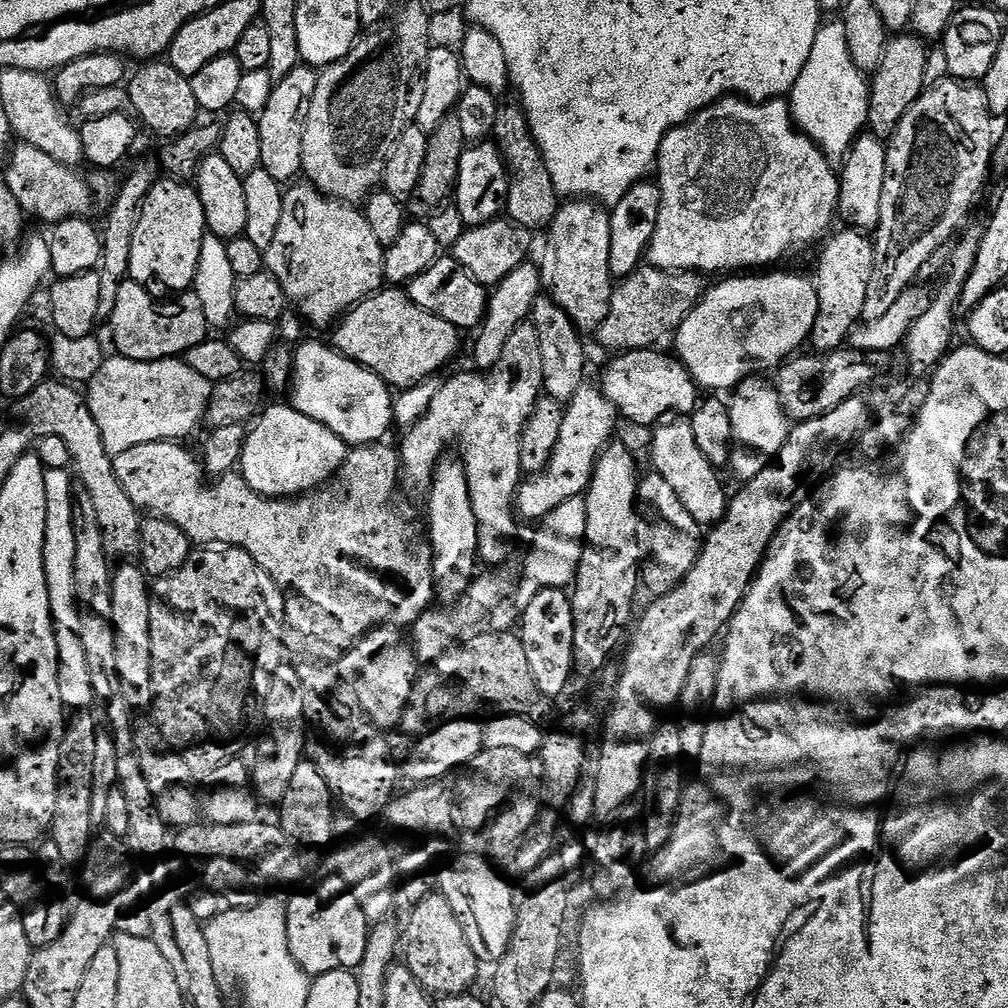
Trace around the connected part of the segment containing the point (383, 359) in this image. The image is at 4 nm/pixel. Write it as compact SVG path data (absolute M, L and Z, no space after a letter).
M388 286L374 296L357 304L335 325L336 340L334 347L351 360L357 360L362 366L378 374L393 389L403 390L421 384L423 380L435 377L439 368L444 368L456 356L460 348L461 333L450 322L422 310L408 299L399 287Z

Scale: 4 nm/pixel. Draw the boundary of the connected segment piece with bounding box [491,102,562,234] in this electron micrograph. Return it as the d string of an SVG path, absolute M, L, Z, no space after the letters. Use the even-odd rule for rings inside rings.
M505 103L501 107L496 115L491 139L500 151L500 157L504 159L504 168L508 172L507 219L533 234L539 233L539 228L551 228L552 223L556 221L562 197L556 191L554 178L550 178L550 170L546 170L544 156L536 144L534 134L530 130L530 122L519 103Z

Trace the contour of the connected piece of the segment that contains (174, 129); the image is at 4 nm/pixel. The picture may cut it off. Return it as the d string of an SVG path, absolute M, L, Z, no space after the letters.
M148 62L137 68L140 69L133 74L132 81L130 76L126 87L132 112L138 117L139 123L143 127L145 124L154 135L164 136L163 138L184 135L197 123L196 116L201 115L191 79L178 74L178 70L174 70L174 66L167 62Z

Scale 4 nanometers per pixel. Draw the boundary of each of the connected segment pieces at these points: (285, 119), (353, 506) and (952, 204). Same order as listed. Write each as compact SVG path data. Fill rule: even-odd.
M307 66L295 68L286 78L275 83L270 102L266 102L263 112L259 113L258 123L262 138L260 167L281 186L295 181L301 175L302 134L306 134L306 118L310 118L310 102L314 102L314 90L317 86L317 69Z
M170 440L146 442L142 446L130 446L130 450L124 450L122 454L112 457L112 465L122 490L130 497L130 502L134 502L134 506L140 509L141 513L178 526L191 538L193 545L227 546L244 548L248 551L250 558L254 558L254 562L258 562L258 566L262 566L262 570L266 570L266 574L270 574L270 578L274 578L274 582L284 593L283 621L290 633L291 643L293 640L308 655L305 657L311 658L313 661L336 662L344 653L352 649L360 637L374 628L389 624L393 628L407 629L416 623L416 619L421 614L433 607L436 600L436 583L432 577L432 550L421 537L421 541L416 537L415 530L408 525L408 520L404 517L403 510L400 509L400 496L396 493L396 487L401 487L402 469L398 463L397 449L395 447L387 448L386 445L387 443L381 442L353 447L344 459L344 465L340 467L340 471L327 484L319 490L306 492L304 495L292 499L262 497L244 481L243 475L240 474L221 476L215 482L209 482L206 479L204 465L198 459L197 453L195 456L194 453L187 452L183 448L185 446L183 443Z
M947 78L934 88L929 88L906 110L898 130L894 130L886 147L886 183L882 185L882 218L874 229L876 262L872 265L870 282L866 286L862 317L865 321L882 318L890 306L902 298L907 288L913 287L922 264L934 254L938 246L957 235L956 227L968 216L972 203L980 196L988 170L993 167L994 117L988 109L983 87L972 82Z

